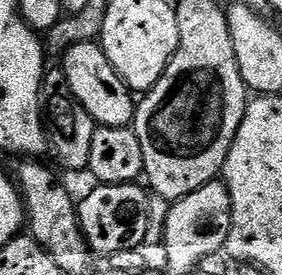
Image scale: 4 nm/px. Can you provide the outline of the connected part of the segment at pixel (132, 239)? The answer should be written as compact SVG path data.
M140 183L131 184L97 184L86 194L80 197L77 204L77 219L81 222L81 233L89 243L90 253L97 252L102 258L114 256L119 250L128 248L141 248L144 240L149 236L149 196L150 193Z

